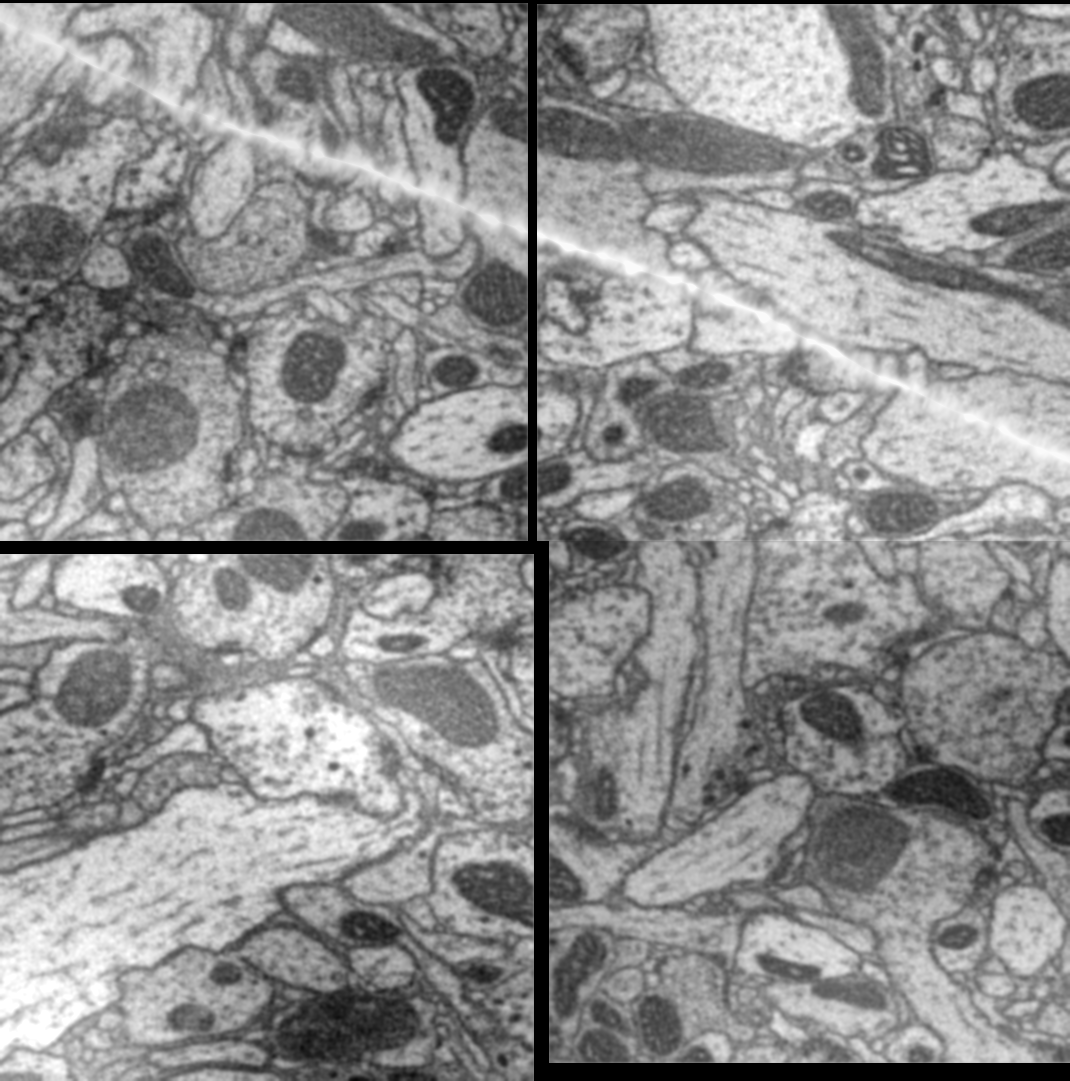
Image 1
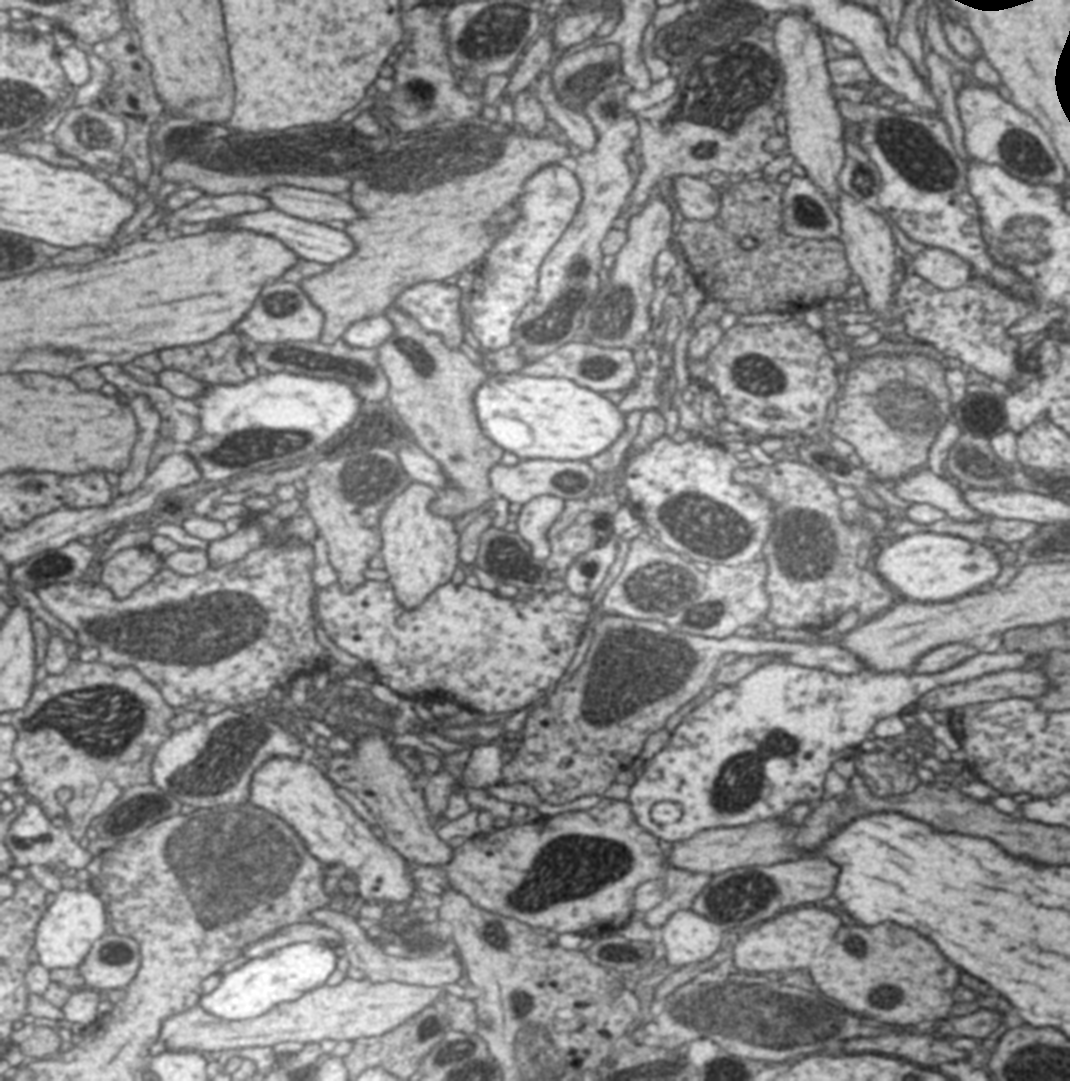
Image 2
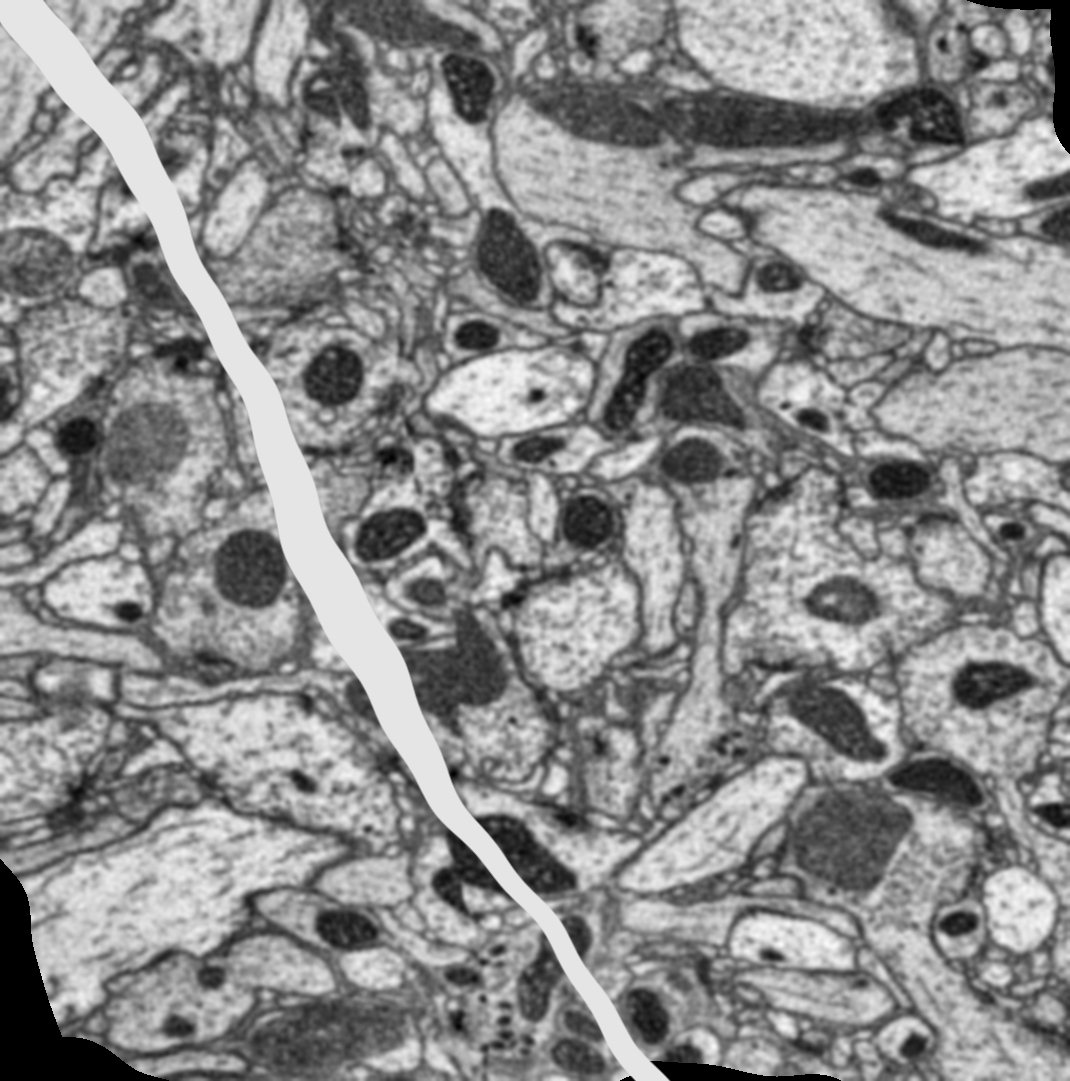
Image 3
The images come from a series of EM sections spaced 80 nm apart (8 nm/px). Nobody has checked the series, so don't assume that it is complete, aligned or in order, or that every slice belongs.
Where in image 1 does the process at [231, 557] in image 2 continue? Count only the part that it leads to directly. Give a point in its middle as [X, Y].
[876, 547]

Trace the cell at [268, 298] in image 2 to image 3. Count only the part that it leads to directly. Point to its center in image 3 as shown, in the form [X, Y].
[773, 290]

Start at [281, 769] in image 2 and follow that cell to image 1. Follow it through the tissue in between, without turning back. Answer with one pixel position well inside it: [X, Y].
[745, 844]

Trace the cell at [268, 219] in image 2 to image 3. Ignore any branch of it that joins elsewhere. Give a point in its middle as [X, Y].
[720, 224]

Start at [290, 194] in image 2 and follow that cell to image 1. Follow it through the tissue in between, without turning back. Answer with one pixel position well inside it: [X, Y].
[668, 218]

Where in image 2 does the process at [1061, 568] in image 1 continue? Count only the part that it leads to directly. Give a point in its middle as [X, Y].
[2, 671]

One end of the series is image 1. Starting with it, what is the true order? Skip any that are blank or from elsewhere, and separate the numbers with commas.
1, 3, 2

